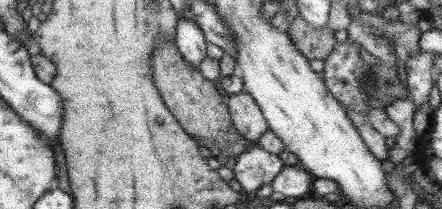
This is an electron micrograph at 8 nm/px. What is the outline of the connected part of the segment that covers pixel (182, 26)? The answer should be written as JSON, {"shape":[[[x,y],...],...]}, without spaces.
{"shape":[[[182,18],[175,20],[176,31],[173,43],[182,59],[197,68],[206,57],[206,40],[201,29],[191,21]]]}

